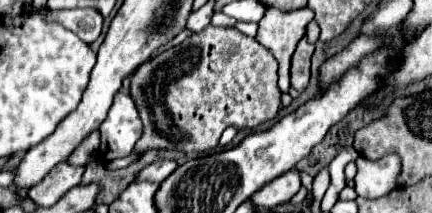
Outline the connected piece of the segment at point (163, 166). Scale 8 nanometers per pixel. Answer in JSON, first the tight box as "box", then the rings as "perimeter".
{"box":[134,160,176,184],"perimeter":[[[156,160],[152,162],[150,166],[142,168],[134,180],[150,180],[150,182],[156,182],[160,184],[166,176],[170,176],[170,172],[176,168],[176,162],[172,160]]]}

